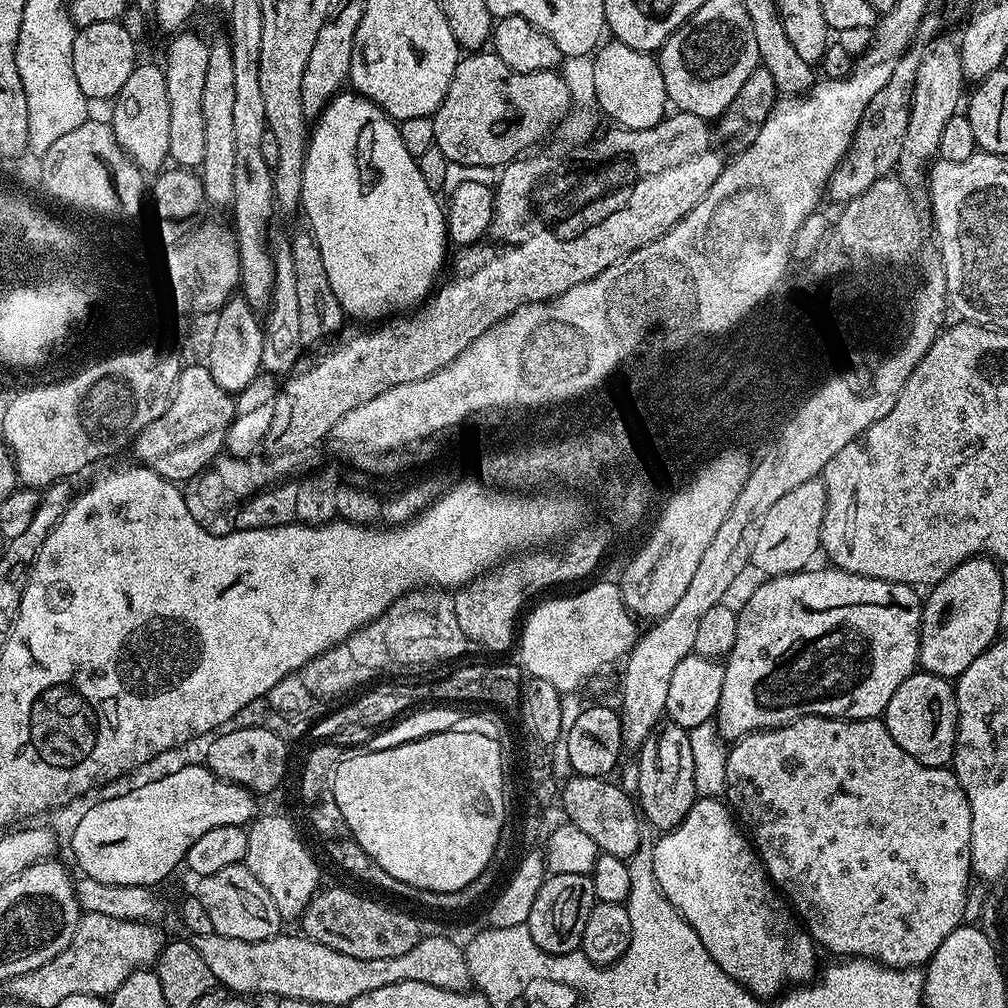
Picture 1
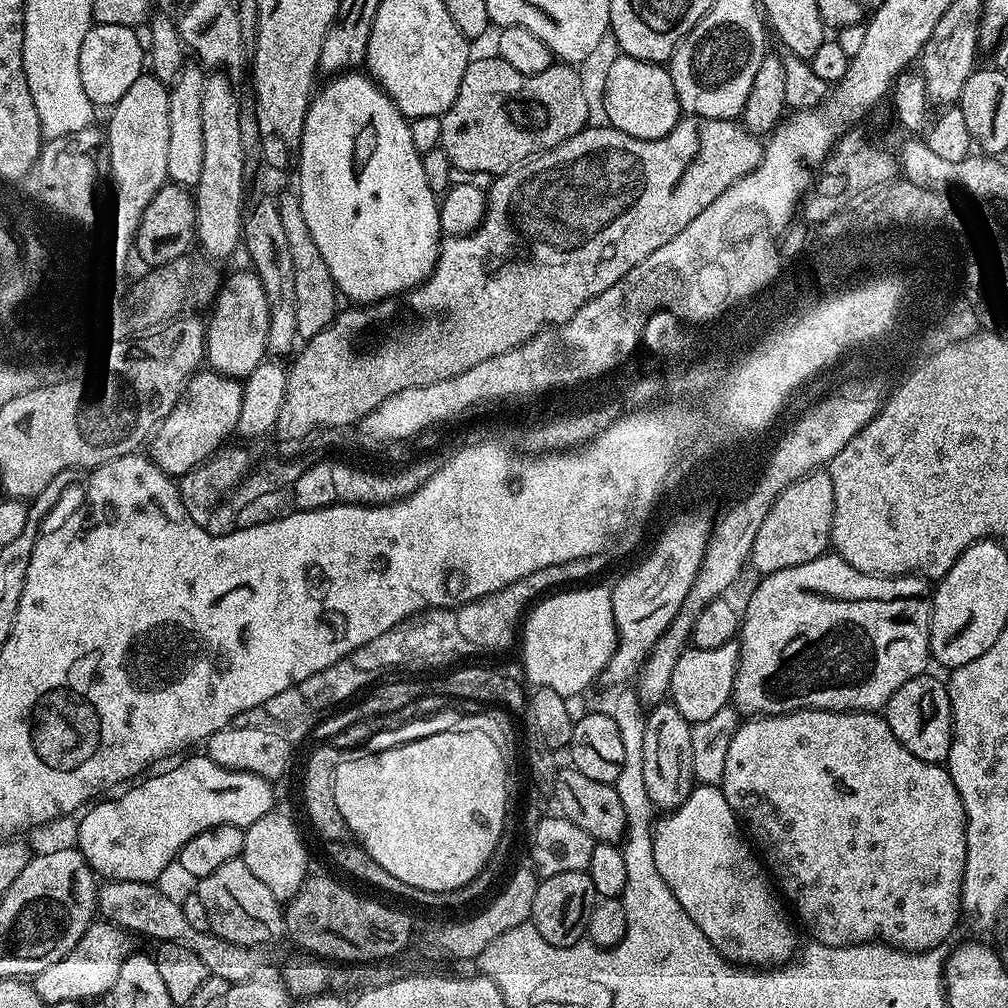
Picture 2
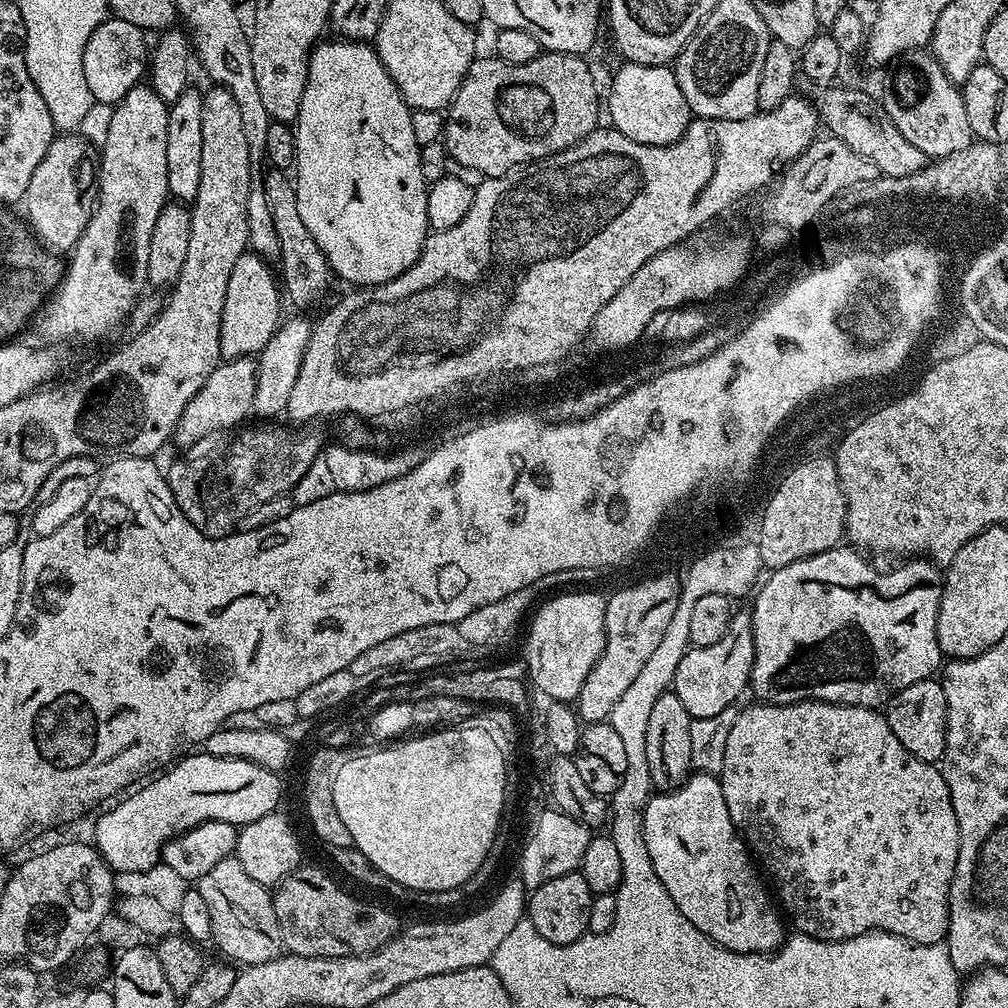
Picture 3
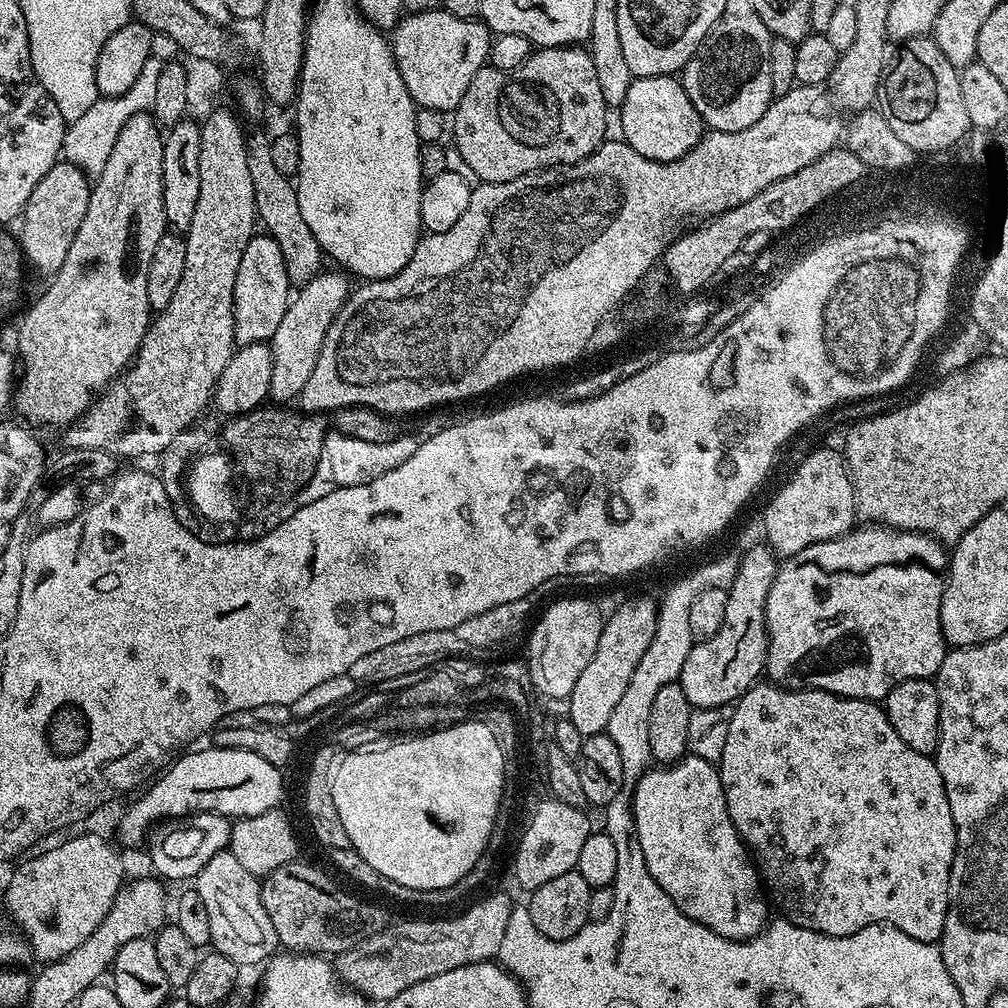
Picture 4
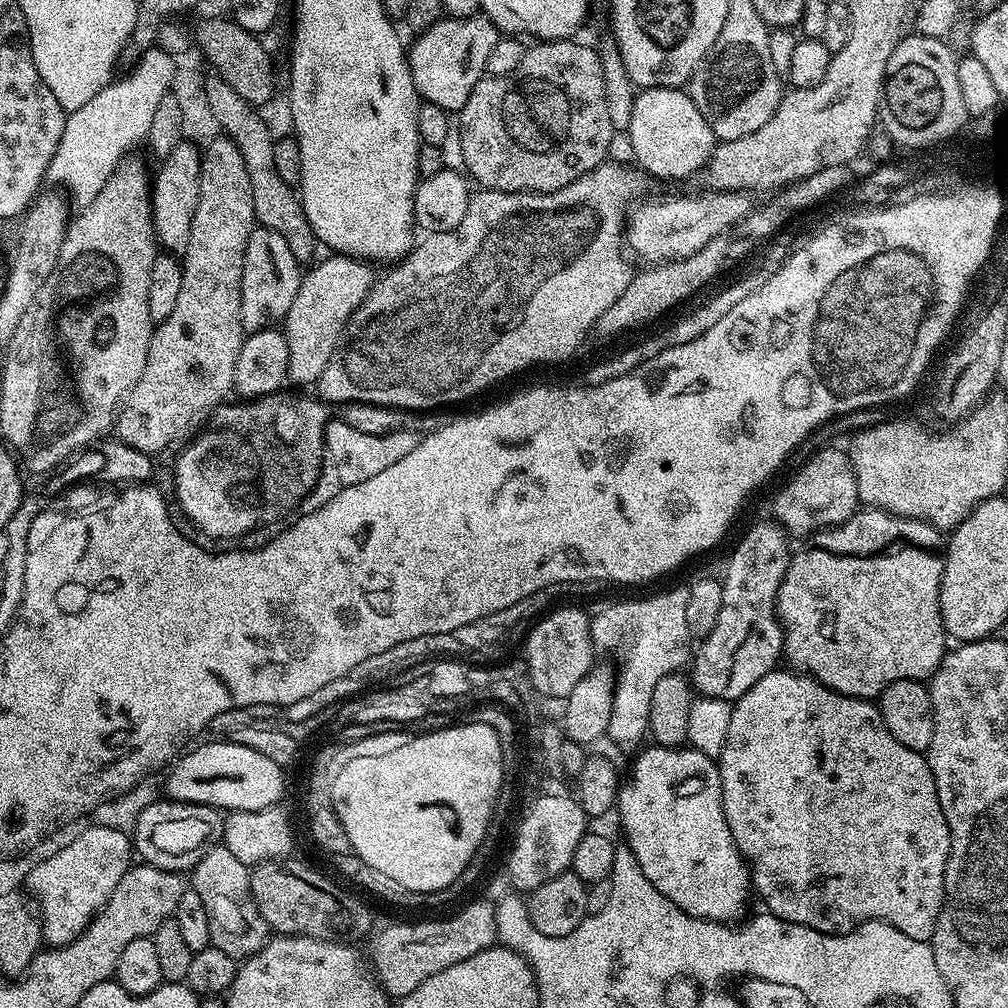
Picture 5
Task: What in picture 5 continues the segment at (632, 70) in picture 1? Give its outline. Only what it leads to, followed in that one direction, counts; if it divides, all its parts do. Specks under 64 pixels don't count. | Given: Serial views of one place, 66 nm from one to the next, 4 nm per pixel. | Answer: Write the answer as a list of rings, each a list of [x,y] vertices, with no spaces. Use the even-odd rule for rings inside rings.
[[[646,88],[635,93],[633,110],[630,115],[629,128],[626,131],[628,144],[636,155],[636,160],[652,176],[662,180],[684,180],[701,171],[707,164],[717,143],[716,135],[710,130],[706,118],[702,118],[702,110],[694,106],[691,96],[684,88]]]

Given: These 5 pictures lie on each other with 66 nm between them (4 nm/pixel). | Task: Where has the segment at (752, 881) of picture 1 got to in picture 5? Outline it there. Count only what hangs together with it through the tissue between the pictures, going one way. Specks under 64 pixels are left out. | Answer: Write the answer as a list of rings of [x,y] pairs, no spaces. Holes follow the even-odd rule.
[[[691,746],[648,747],[641,747],[635,753],[636,761],[628,772],[629,780],[627,776],[621,783],[620,795],[616,798],[615,811],[620,812],[623,843],[632,851],[634,858],[638,858],[642,874],[646,874],[646,878],[650,878],[656,889],[670,898],[678,910],[719,924],[739,921],[749,911],[748,899],[754,896],[752,874],[749,861],[738,850],[730,834],[730,826],[726,826],[717,761]]]

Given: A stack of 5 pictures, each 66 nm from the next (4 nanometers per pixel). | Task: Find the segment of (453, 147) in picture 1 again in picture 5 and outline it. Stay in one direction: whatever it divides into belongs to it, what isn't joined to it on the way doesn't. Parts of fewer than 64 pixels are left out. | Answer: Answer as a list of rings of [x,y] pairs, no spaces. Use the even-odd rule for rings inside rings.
[[[569,38],[566,40],[545,40],[543,42],[533,43],[533,48],[529,47],[525,51],[522,62],[515,68],[512,73],[508,76],[490,76],[485,75],[483,80],[477,82],[474,86],[474,90],[470,90],[470,98],[466,98],[466,106],[462,106],[458,113],[458,135],[460,138],[460,156],[466,158],[466,166],[468,167],[467,175],[471,177],[473,181],[476,180],[480,183],[479,187],[484,190],[491,190],[493,192],[553,192],[554,190],[566,186],[570,182],[574,182],[578,178],[582,178],[582,174],[586,174],[590,170],[597,168],[599,164],[605,163],[609,159],[608,147],[612,144],[612,137],[614,137],[614,131],[610,122],[609,111],[606,110],[606,95],[605,87],[603,85],[603,74],[602,74],[602,62],[600,61],[597,49],[591,44],[579,44],[579,39]]]

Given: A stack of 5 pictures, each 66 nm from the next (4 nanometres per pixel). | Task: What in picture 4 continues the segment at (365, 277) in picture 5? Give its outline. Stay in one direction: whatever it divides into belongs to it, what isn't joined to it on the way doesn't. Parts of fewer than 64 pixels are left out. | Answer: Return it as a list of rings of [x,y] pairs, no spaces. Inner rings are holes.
[[[322,270],[313,280],[299,285],[297,292],[300,293],[297,296],[295,293],[289,299],[286,314],[282,314],[282,322],[272,335],[270,347],[274,370],[270,373],[268,395],[277,405],[287,405],[299,397],[302,386],[306,386],[307,379],[314,371],[314,362],[318,362],[326,330],[330,330],[330,322],[334,322],[338,310],[342,310],[342,306],[349,298],[349,277],[340,270],[328,271]]]

